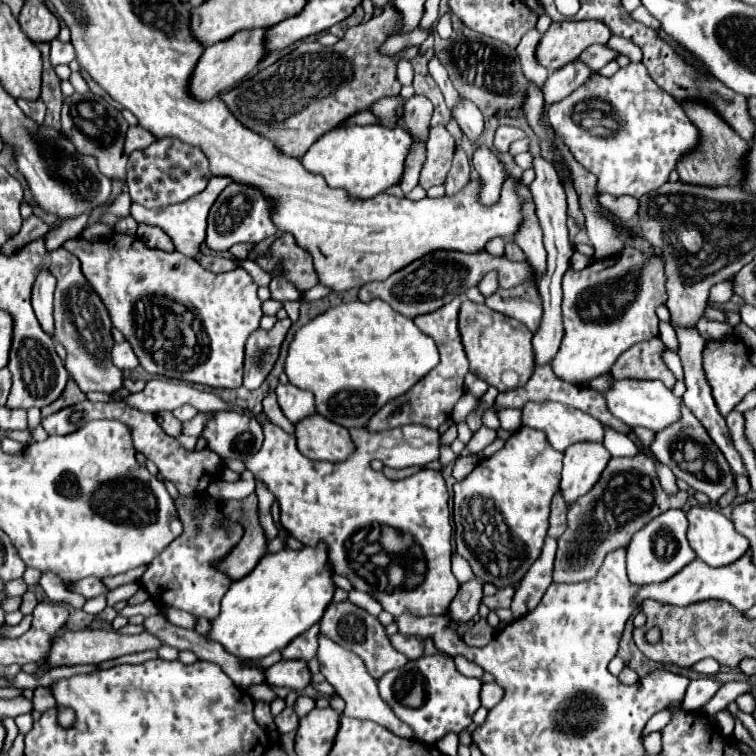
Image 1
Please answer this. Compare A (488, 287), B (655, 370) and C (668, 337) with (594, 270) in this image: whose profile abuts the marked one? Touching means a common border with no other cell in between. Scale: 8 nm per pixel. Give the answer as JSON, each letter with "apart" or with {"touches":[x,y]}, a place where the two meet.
{"A":"apart","B":{"touches":[629,347]},"C":{"touches":[658,328]}}

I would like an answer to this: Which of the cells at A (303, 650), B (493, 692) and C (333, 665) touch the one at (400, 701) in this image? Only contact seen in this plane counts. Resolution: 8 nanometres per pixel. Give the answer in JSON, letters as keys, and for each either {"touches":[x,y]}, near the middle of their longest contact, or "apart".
{"A":"apart","B":{"touches":[479,695]},"C":{"touches":[392,710]}}

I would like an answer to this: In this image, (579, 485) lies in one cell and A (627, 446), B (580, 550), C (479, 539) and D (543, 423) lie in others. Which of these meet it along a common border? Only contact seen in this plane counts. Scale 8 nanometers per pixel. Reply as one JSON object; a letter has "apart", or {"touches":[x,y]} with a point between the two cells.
{"A":{"touches":[606,449]},"B":{"touches":[595,483]},"C":{"touches":[560,472]},"D":{"touches":[581,443]}}

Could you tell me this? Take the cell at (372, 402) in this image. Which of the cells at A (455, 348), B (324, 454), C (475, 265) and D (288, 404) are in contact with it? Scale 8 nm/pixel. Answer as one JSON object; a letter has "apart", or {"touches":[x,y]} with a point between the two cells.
{"A":{"touches":[420,378]},"B":{"touches":[333,421]},"C":{"touches":[389,306]},"D":{"touches":[308,391]}}

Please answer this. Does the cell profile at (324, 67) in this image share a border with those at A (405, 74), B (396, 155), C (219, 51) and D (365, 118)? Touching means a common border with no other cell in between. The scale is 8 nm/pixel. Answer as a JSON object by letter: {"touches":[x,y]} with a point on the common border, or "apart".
{"A":{"touches":[396,70]},"B":{"touches":[319,137]},"C":{"touches":[238,82]},"D":{"touches":[354,113]}}

